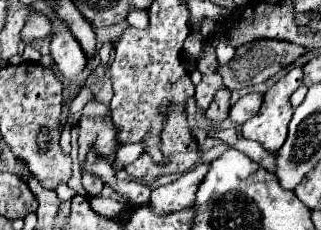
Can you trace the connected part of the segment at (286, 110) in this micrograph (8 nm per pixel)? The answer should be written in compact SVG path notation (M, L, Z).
M294 66L286 78L276 82L266 94L260 112L242 126L242 138L260 142L268 152L278 152L288 134L288 122L292 118L290 94L300 86L302 68Z

